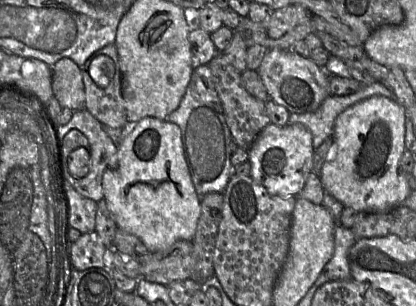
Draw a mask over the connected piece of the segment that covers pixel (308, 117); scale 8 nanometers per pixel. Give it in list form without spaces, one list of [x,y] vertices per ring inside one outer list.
[[[379,82],[363,85],[362,88],[347,96],[328,96],[315,112],[291,113],[289,124],[302,124],[312,134],[314,150],[333,135],[334,124],[337,117],[350,106],[379,95],[396,101],[394,93]]]

